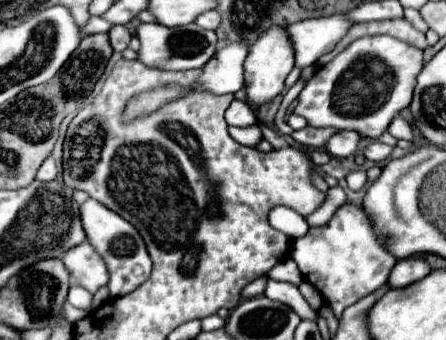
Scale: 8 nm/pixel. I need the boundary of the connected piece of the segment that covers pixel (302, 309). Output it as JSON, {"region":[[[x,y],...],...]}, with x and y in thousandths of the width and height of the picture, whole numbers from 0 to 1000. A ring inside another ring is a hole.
{"region":[[[603,818],[599,824],[599,847],[594,847],[594,871],[652,900],[679,941],[711,947],[711,918],[693,906],[693,894],[684,888],[684,876],[666,853],[666,841],[648,835],[648,829],[621,829],[621,824]]]}

